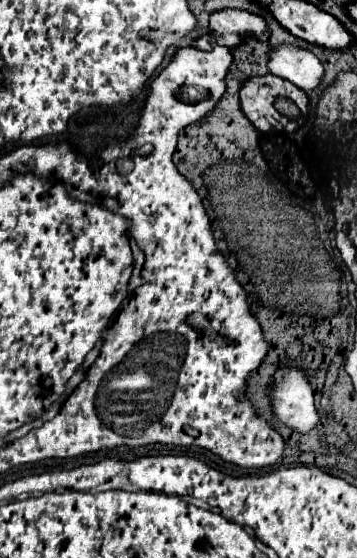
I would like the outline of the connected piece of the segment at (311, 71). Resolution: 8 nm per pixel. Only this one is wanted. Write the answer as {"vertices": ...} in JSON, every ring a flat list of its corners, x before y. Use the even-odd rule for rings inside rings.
{"vertices":[[281,44,271,52,269,60,271,74,293,82,297,88,311,92,319,88,323,80,323,64,321,60,305,48,297,48,293,44]]}

